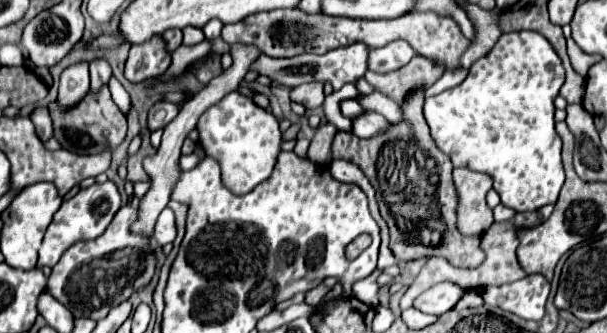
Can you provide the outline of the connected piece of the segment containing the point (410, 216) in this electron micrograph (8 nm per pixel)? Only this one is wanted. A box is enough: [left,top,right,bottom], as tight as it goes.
[333,55,485,267]

